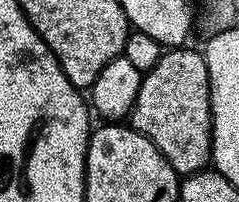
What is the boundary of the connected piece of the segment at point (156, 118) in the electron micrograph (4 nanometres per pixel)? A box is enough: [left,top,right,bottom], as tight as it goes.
[128,48,212,175]

